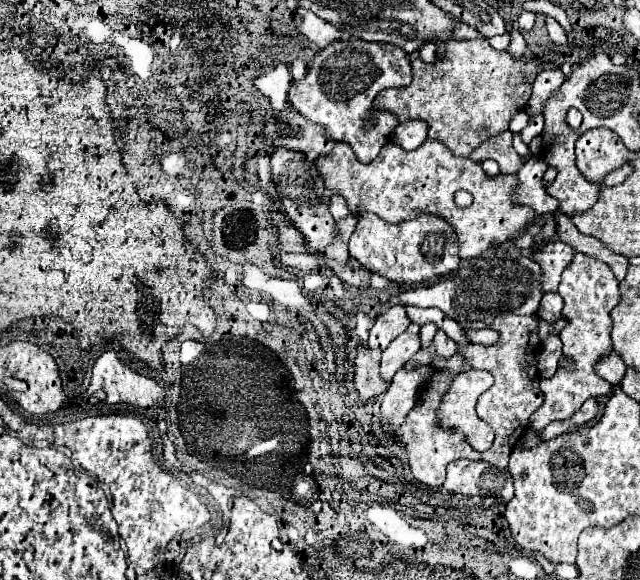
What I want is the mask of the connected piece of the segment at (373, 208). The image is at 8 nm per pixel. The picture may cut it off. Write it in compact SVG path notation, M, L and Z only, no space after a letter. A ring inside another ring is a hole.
M430 138L412 152L388 142L376 160L372 160L370 164L360 164L346 142L336 142L330 154L318 156L314 160L316 170L324 180L324 194L320 196L320 200L330 204L330 198L334 194L340 194L346 200L350 212L374 212L388 224L400 224L404 220L410 220L412 210L440 216L454 226L458 242L462 244L464 260L480 256L480 252L494 248L508 238L514 238L518 232L524 232L526 226L534 222L536 214L530 208L514 206L510 200L512 190L518 184L514 174L488 178L480 164L468 158L458 158L450 150L446 150L448 148L444 144ZM456 190L470 192L474 196L474 202L468 208L458 208L454 204Z

